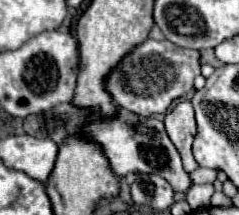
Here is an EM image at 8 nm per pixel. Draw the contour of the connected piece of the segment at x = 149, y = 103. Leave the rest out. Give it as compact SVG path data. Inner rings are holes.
M145 39L133 51L129 51L115 69L105 77L105 91L113 103L125 107L137 115L167 113L173 101L193 91L193 79L199 75L199 51L175 47L171 41Z

